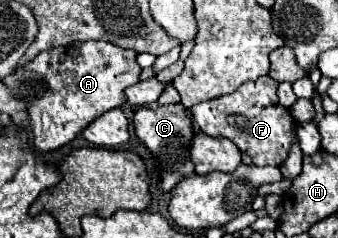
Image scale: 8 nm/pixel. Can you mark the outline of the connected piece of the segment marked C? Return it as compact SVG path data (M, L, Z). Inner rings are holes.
M182 104L174 106L154 106L140 108L134 114L136 136L148 146L148 150L158 158L158 168L162 176L162 190L174 190L174 186L194 174L194 164L190 160L190 140L194 136L194 126L186 116L186 108Z

